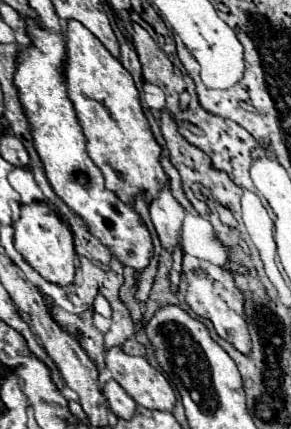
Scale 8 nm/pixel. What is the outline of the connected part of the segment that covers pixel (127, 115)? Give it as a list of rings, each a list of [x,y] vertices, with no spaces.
[[[68,21],[66,51],[68,97],[74,103],[80,127],[86,135],[88,155],[104,173],[106,187],[116,191],[124,203],[130,203],[142,189],[146,189],[150,197],[156,197],[168,179],[160,165],[160,145],[144,117],[132,75],[78,21]]]

